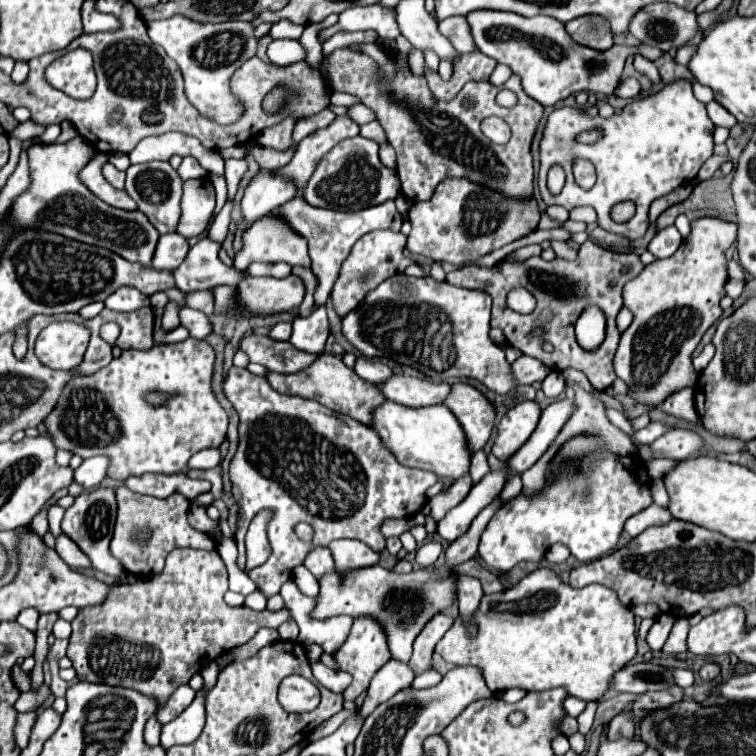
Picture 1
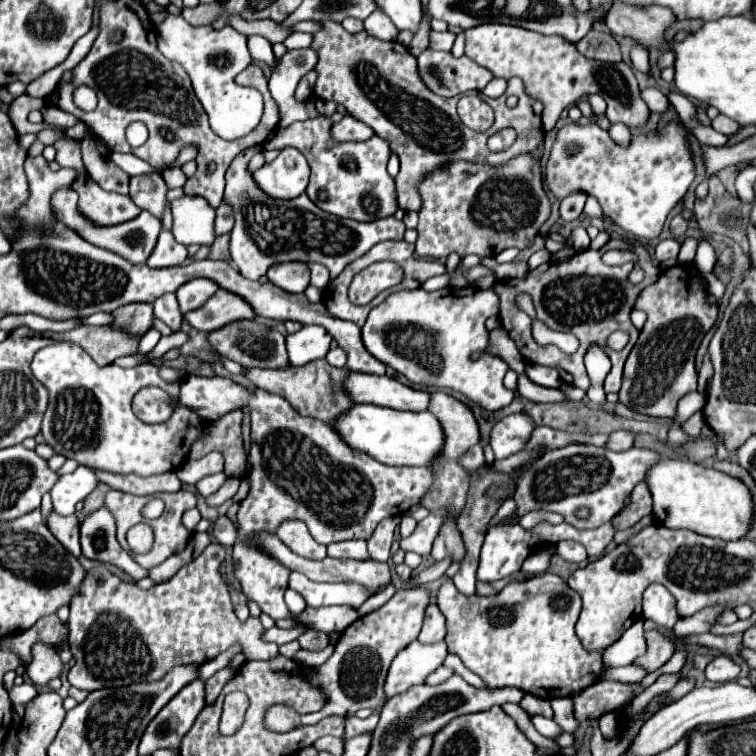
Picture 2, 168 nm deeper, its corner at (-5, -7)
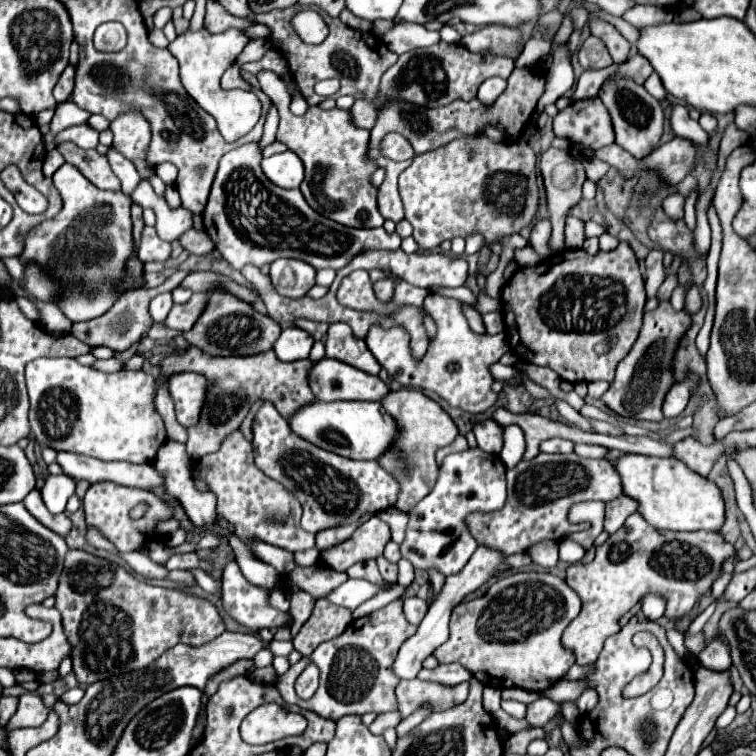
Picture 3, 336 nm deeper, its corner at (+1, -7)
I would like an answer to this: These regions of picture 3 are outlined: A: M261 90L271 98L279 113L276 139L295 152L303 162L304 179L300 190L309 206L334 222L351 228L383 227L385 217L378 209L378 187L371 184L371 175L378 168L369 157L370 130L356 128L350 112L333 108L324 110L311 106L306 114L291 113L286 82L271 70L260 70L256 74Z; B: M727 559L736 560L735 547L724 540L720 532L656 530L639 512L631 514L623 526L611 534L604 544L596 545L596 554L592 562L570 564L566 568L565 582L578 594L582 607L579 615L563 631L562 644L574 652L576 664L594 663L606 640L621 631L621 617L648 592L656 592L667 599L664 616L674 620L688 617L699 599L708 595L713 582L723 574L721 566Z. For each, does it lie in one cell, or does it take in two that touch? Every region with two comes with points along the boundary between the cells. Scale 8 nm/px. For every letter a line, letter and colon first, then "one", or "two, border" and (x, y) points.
A: one
B: one

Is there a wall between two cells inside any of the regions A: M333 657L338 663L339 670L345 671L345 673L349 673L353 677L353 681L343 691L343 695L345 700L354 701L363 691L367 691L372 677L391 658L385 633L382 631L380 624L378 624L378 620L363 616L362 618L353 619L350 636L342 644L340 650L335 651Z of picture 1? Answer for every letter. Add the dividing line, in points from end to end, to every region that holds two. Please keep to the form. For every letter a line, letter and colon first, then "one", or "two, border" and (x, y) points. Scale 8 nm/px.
A: one

